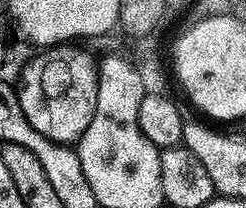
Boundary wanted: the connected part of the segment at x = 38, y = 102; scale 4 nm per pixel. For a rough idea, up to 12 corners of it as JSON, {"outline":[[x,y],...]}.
{"outline":[[82,45],[37,52],[16,90],[36,133],[77,144],[96,109]]}

